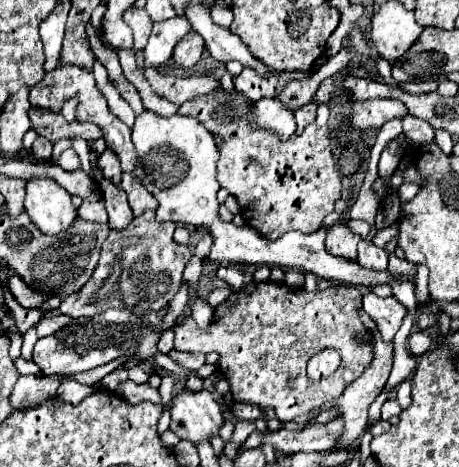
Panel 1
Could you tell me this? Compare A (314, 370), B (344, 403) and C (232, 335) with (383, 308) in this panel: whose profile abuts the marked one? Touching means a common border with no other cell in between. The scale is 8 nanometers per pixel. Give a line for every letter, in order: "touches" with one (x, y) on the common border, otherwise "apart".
A: apart
B: touches (383, 338)
C: touches (362, 298)

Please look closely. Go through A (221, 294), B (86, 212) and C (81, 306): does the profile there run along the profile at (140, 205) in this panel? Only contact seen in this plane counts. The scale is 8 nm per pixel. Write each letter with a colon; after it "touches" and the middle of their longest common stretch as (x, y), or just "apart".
A: apart
B: apart
C: touches (144, 211)

